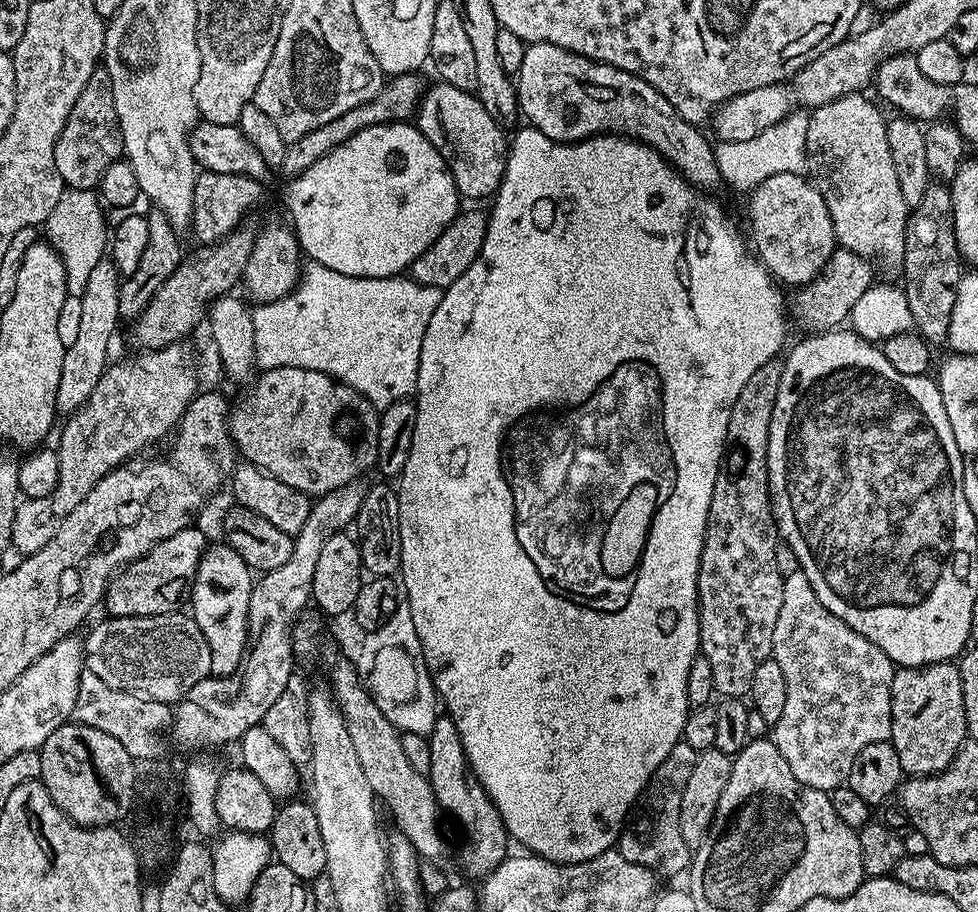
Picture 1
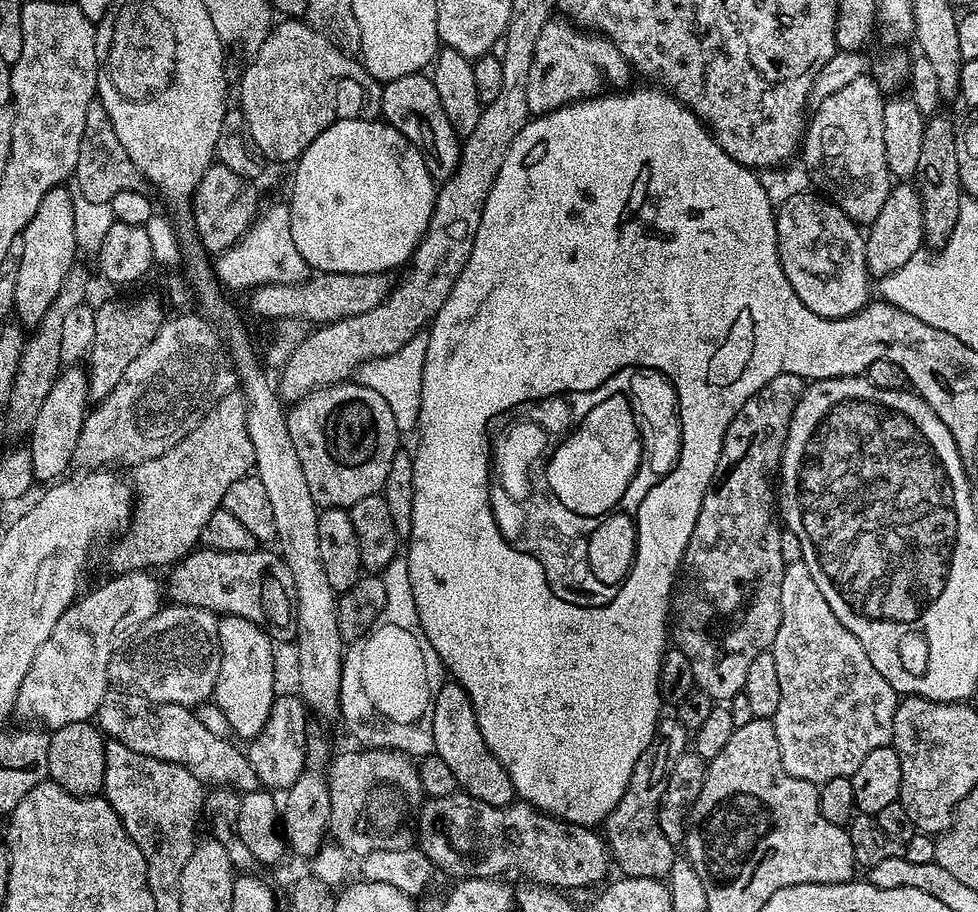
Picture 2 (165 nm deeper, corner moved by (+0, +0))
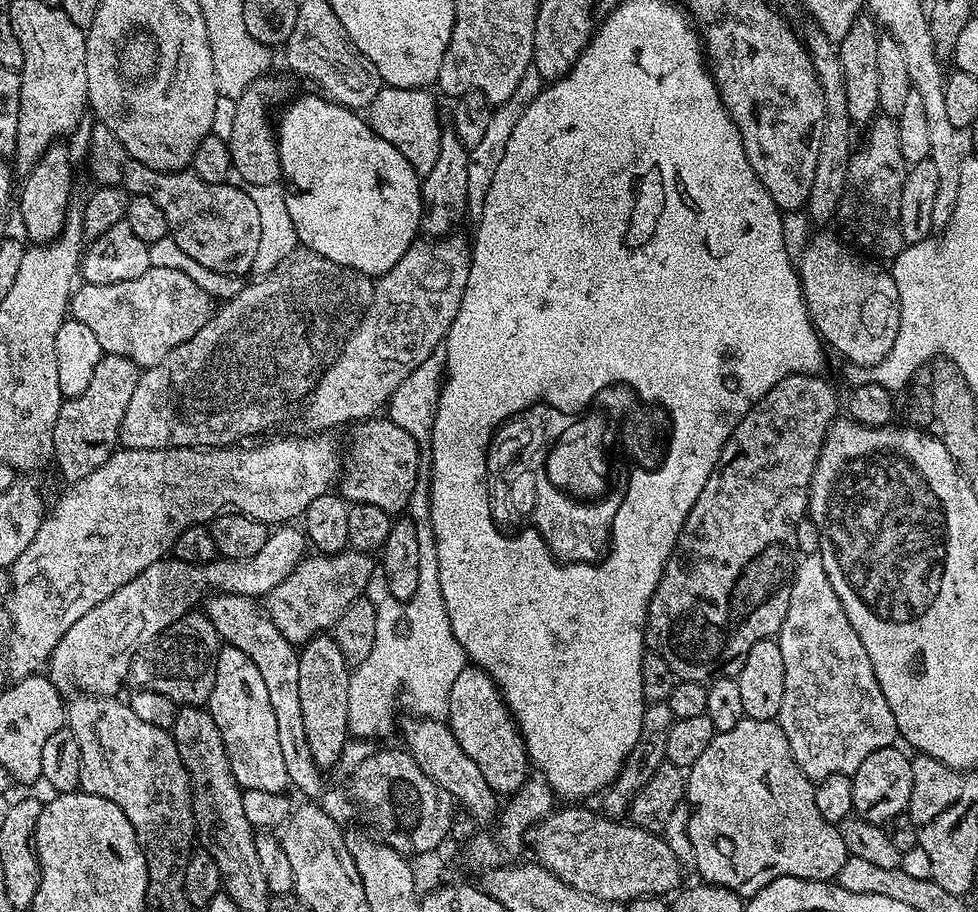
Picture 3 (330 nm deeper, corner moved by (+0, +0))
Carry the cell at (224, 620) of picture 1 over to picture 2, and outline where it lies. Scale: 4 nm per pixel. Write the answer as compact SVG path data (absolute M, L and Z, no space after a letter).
M241 616L219 617L220 673L216 683L214 702L232 727L236 736L250 742L266 726L276 689L276 660L272 657L272 640L261 625Z

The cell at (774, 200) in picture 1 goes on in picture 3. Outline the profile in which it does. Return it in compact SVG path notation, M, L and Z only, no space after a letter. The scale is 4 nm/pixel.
M828 230L817 231L820 233L805 246L800 260L798 256L800 288L804 291L804 303L808 305L808 316L812 320L812 325L816 327L816 331L819 332L820 339L831 351L833 348L834 351L841 352L850 363L861 364L861 369L867 370L873 368L878 362L882 362L886 354L890 354L890 346L896 344L900 321L898 286L894 286L894 278L887 267L879 268L876 265L879 263L857 254L843 239L840 241L838 237L824 231Z

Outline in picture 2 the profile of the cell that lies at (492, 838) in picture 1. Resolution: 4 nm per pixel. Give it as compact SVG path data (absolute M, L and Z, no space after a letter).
M445 682L432 700L434 714L434 752L442 761L450 766L453 781L468 795L476 800L486 802L495 808L504 808L517 799L514 782L510 782L510 774L498 762L498 758L486 746L486 738L482 738L482 730L478 730L478 718L474 714L474 706L470 702L470 694L461 684Z

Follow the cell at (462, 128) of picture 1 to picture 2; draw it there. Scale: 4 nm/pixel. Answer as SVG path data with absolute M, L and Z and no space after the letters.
M427 75L403 76L387 81L380 93L380 116L420 151L433 180L443 182L452 177L460 165L462 140L450 126L450 118L446 118L436 88Z

